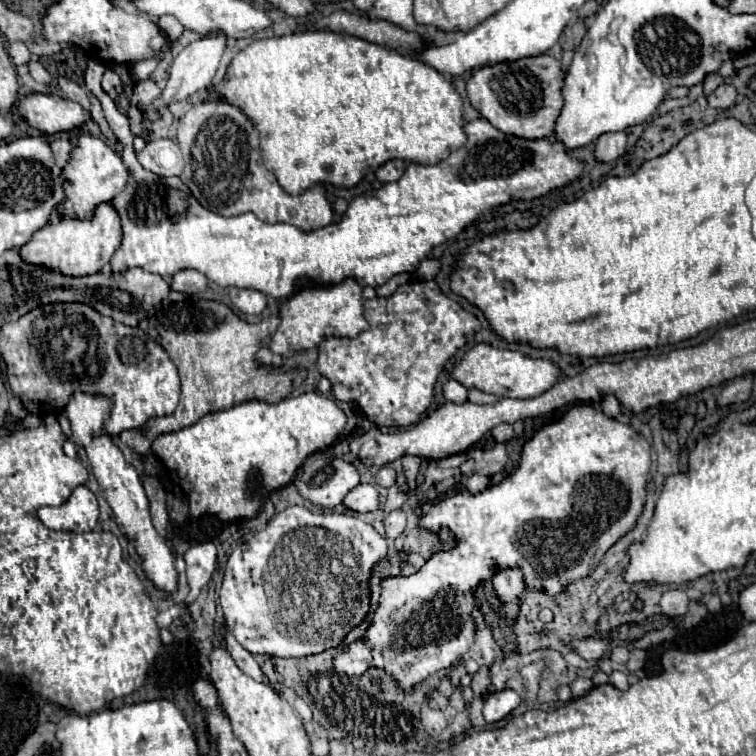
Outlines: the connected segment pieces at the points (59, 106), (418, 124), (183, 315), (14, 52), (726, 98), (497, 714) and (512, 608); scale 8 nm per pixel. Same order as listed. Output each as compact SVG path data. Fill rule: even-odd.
M28 94L20 98L18 112L22 118L38 128L44 134L58 134L70 132L78 126L90 122L90 112L86 112L78 102L68 102L62 96L54 94Z
M308 30L308 32L294 32L288 36L280 36L280 38L256 40L250 46L246 46L246 50L240 50L234 56L234 60L228 68L226 80L222 80L218 88L210 88L210 90L214 94L226 98L230 104L238 106L252 120L252 124L258 128L258 132L262 136L262 146L260 146L262 160L274 176L278 172L278 182L288 194L300 194L318 182L332 182L334 186L352 188L354 184L360 182L360 178L363 178L368 170L374 170L394 158L400 158L406 162L416 162L416 164L438 164L450 152L454 152L456 148L460 148L466 142L464 122L462 122L462 104L464 102L462 102L460 94L456 92L454 84L450 80L446 80L446 76L442 72L434 70L432 66L424 64L422 60L418 60L414 56L408 56L408 54L404 56L398 50L390 50L390 48L372 44L362 38L354 38L350 34L340 34L340 32L330 32L330 30Z
M188 298L184 302L174 302L168 304L164 308L160 308L156 312L154 318L148 320L148 334L156 334L152 336L172 358L172 362L178 368L180 374L180 382L182 382L182 394L180 394L180 402L178 408L174 410L174 414L164 416L160 420L150 420L146 424L146 430L124 430L120 440L134 452L138 452L138 456L148 456L152 454L152 444L160 434L166 432L176 432L180 428L192 426L194 422L198 422L198 418L202 418L208 412L218 412L218 410L226 410L230 406L236 406L238 402L248 402L248 400L262 400L262 402L280 402L282 398L288 398L296 386L294 380L294 372L286 372L286 374L276 374L276 372L268 372L264 368L256 368L254 364L254 354L260 346L268 346L270 342L270 324L268 320L262 320L258 324L248 324L244 320L240 320L226 304L222 302L214 302L214 300L202 300L202 298Z
M12 42L10 48L8 48L8 54L10 54L10 58L12 58L12 62L14 62L16 66L28 64L28 62L30 62L30 56L32 56L24 42Z
M720 84L710 96L708 96L708 104L712 108L730 108L736 100L736 88L732 84Z
M500 690L496 694L490 694L486 704L484 704L484 718L486 722L496 722L502 720L506 714L510 714L518 704L522 702L520 694L516 690Z
M518 568L498 570L494 576L494 590L506 608L506 616L516 620L520 612L520 598L524 594L524 578Z

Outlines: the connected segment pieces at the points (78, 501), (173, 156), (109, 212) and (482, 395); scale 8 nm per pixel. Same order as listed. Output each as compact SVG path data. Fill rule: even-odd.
M78 486L62 506L38 510L38 518L46 528L70 532L90 532L98 524L98 516L98 500L86 486Z
M168 138L148 142L146 148L138 152L138 162L158 176L180 176L184 170L182 152L178 144Z
M100 204L90 220L70 220L62 218L58 222L48 222L26 246L22 246L20 254L30 264L48 266L66 276L88 276L96 274L110 262L112 254L118 250L122 242L122 226L118 212L112 204Z
M472 388L468 400L470 400L472 404L494 404L494 402L498 400L498 396L494 396L494 394L486 394L486 392L478 390L478 388Z

